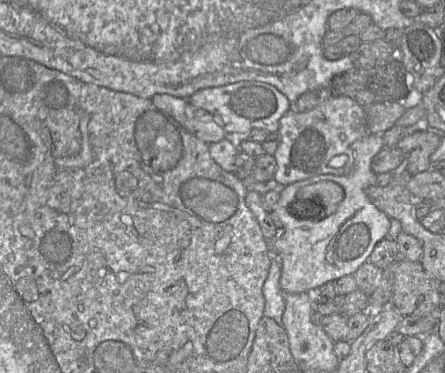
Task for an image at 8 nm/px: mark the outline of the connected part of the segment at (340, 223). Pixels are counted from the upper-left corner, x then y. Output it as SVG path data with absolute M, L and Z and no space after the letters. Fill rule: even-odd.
M368 133L353 145L354 168L347 175L321 174L281 187L280 198L274 206L274 212L282 223L279 235L273 241L268 241L274 256L279 259L281 276L279 285L284 293L312 293L321 285L329 281L336 281L346 275L353 275L355 271L368 261L375 245L386 238L390 227L390 218L379 210L368 198L366 189L376 185L376 175L371 169L373 157L384 148L382 134ZM319 181L332 181L344 190L344 199L337 210L319 221L298 220L293 215L300 214L300 194L298 191L305 186Z

